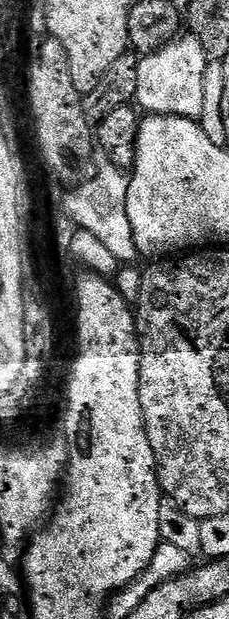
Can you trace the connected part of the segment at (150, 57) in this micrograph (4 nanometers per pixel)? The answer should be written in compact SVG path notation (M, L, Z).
M178 35L159 51L142 56L137 62L139 87L136 104L146 114L159 117L200 118L203 111L203 75L207 58L203 43L192 35Z

